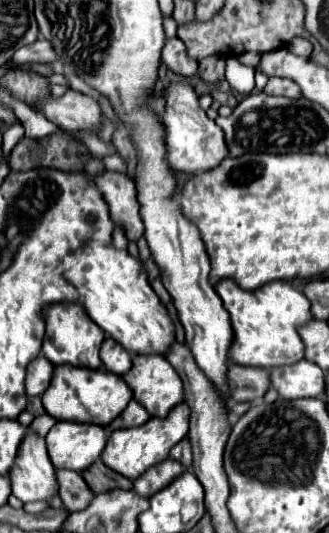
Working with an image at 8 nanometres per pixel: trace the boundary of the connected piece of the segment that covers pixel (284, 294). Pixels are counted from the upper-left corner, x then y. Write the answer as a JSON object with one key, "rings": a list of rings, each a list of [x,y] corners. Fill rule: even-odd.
{"rings":[[[220,280],[216,284],[216,292],[230,314],[234,330],[234,338],[228,350],[230,362],[274,368],[300,362],[304,358],[304,344],[300,342],[296,328],[302,326],[302,322],[312,320],[312,316],[310,302],[302,292],[292,288],[288,282],[268,282],[256,290],[242,290],[234,280]]]}

